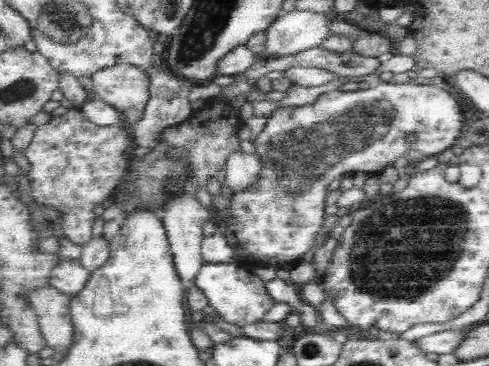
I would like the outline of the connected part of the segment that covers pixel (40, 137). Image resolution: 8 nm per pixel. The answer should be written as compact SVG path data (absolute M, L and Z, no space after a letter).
M74 108L60 118L52 118L52 122L37 126L25 154L31 164L27 174L31 195L36 203L58 209L67 241L82 247L93 238L94 207L108 203L126 178L130 156L123 152L130 147L134 148L130 129L122 123L95 125Z

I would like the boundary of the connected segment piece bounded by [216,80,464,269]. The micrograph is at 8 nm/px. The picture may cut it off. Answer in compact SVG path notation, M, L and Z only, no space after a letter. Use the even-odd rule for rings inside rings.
M412 80L407 83L398 82L382 82L376 86L376 88L369 88L368 90L356 90L356 92L341 92L340 90L334 90L333 92L328 92L318 96L318 99L313 104L308 104L302 107L288 107L288 108L277 108L270 114L267 118L267 122L263 130L256 135L254 146L256 154L261 160L262 168L260 176L258 176L258 182L256 185L251 185L250 188L246 188L244 192L234 192L230 202L229 209L227 210L229 216L226 219L226 215L222 214L222 211L216 210L216 215L222 218L222 222L225 222L224 230L233 230L234 237L238 242L239 247L250 252L252 259L264 260L264 262L269 262L271 265L276 265L277 268L287 268L290 269L298 262L301 262L302 255L310 249L314 249L316 246L316 237L318 232L324 230L323 220L325 219L324 214L324 198L328 194L328 184L332 180L342 179L342 174L344 172L365 172L371 175L377 175L382 168L386 166L393 166L394 161L398 160L400 156L404 156L406 152L410 149L415 149L424 154L424 156L436 156L440 152L452 148L454 143L459 142L458 137L460 132L462 132L462 126L464 126L464 116L462 115L462 110L460 104L456 101L454 96L446 92L444 88L440 88L435 85L425 85L423 83L415 82ZM415 133L417 139L409 145L406 143L406 134Z

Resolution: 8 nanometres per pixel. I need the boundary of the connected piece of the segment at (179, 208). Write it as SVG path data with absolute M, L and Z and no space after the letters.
M176 194L172 196L164 208L160 210L160 217L162 226L167 233L167 240L169 247L173 254L173 261L176 267L176 273L182 281L182 287L185 290L192 288L195 285L195 278L200 267L205 263L201 257L201 242L205 235L203 232L203 224L210 220L212 216L212 208L205 208L200 204L200 201L195 196L188 196L187 194Z

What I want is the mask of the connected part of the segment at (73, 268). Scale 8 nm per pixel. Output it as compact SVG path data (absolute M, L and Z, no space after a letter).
M66 258L54 266L49 283L58 291L72 298L84 288L90 273L82 266L79 259Z

